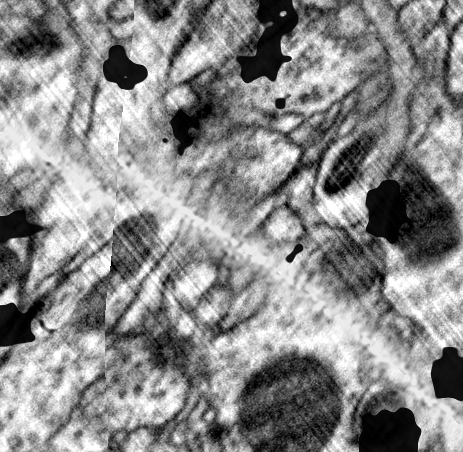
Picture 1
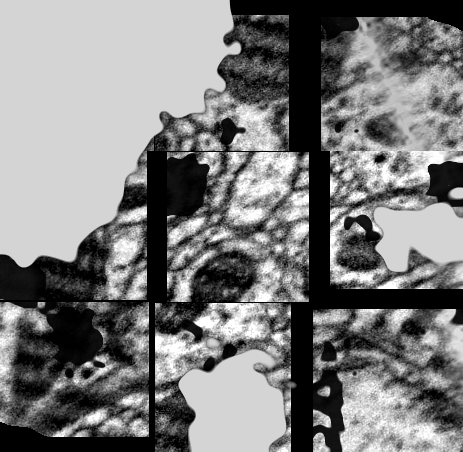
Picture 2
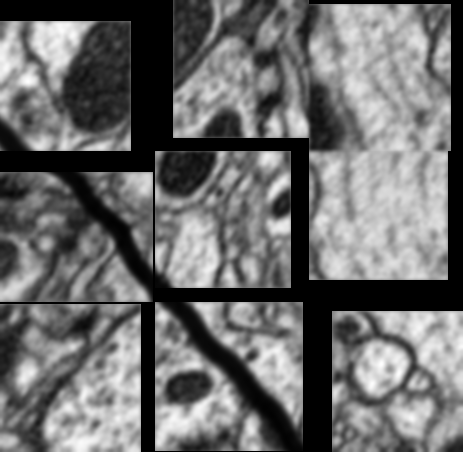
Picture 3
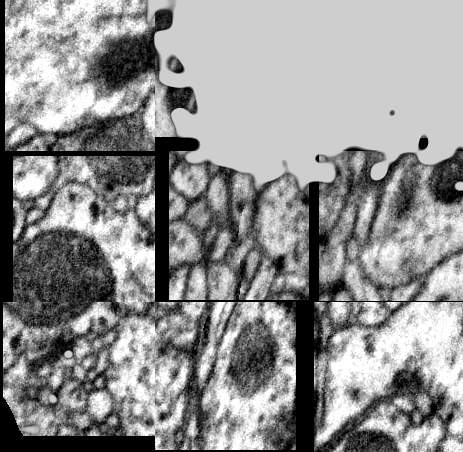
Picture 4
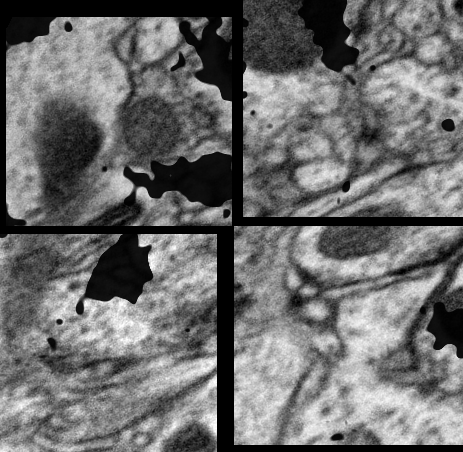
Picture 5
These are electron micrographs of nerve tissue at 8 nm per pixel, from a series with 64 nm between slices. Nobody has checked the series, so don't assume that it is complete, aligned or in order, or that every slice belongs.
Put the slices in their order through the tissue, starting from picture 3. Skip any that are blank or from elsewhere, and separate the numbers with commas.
3, 2, 4, 5, 1

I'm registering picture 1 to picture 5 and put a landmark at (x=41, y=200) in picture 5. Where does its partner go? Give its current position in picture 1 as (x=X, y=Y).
(x=418, y=155)

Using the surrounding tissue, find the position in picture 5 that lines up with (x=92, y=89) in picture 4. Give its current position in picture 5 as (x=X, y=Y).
(x=93, y=120)

